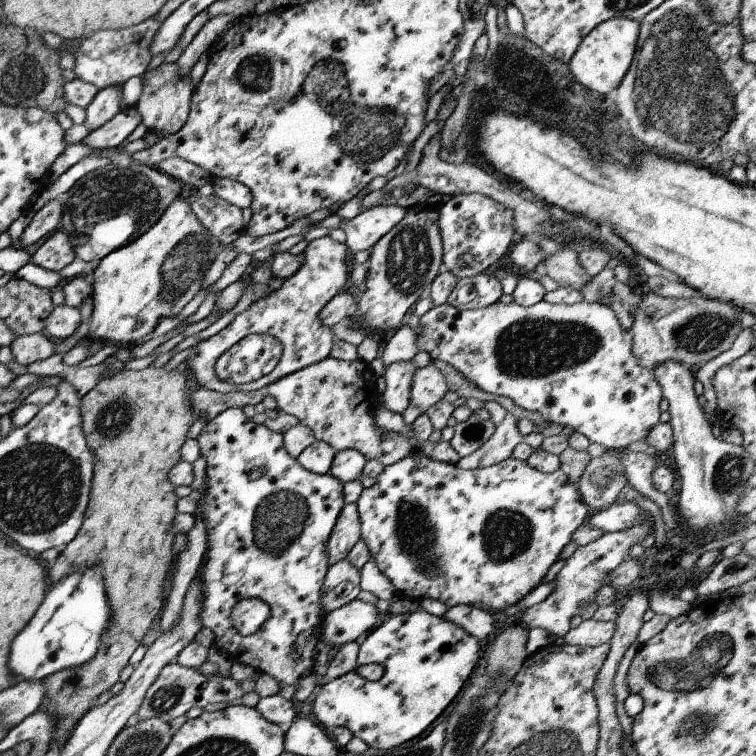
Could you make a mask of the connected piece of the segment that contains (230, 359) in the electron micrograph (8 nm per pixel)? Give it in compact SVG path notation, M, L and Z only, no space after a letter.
M248 335L217 358L215 373L230 385L249 383L272 372L282 351L281 342L273 336Z

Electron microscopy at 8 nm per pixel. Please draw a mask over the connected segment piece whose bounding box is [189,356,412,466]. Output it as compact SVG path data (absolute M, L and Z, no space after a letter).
M328 356L255 391L230 391L222 394L195 385L189 392L189 404L193 416L207 423L230 407L242 409L248 404L256 406L266 396L272 396L277 402L277 411L296 416L300 423L312 430L316 441L328 443L336 452L356 449L367 461L374 459L388 466L410 455L412 448L406 436L396 431L387 431L374 423L373 410L380 397L376 390L376 379L369 364L360 358L348 362Z

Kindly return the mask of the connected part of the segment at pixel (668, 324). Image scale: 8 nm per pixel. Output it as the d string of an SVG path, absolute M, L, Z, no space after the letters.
M650 291L642 296L641 302L635 308L634 322L630 328L633 336L632 354L637 363L648 370L653 370L654 367L667 360L674 360L686 366L696 366L700 362L708 362L714 356L718 356L731 348L732 343L743 330L737 318L737 314L741 312L744 311L736 310L734 306L722 304L718 300L708 300L704 296L663 298Z

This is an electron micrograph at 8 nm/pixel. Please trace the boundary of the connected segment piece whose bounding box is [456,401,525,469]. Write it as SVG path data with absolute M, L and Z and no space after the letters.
M486 401L485 408L491 414L495 432L478 450L460 457L456 463L461 469L491 467L512 456L514 448L525 439L519 434L516 419L496 401Z

